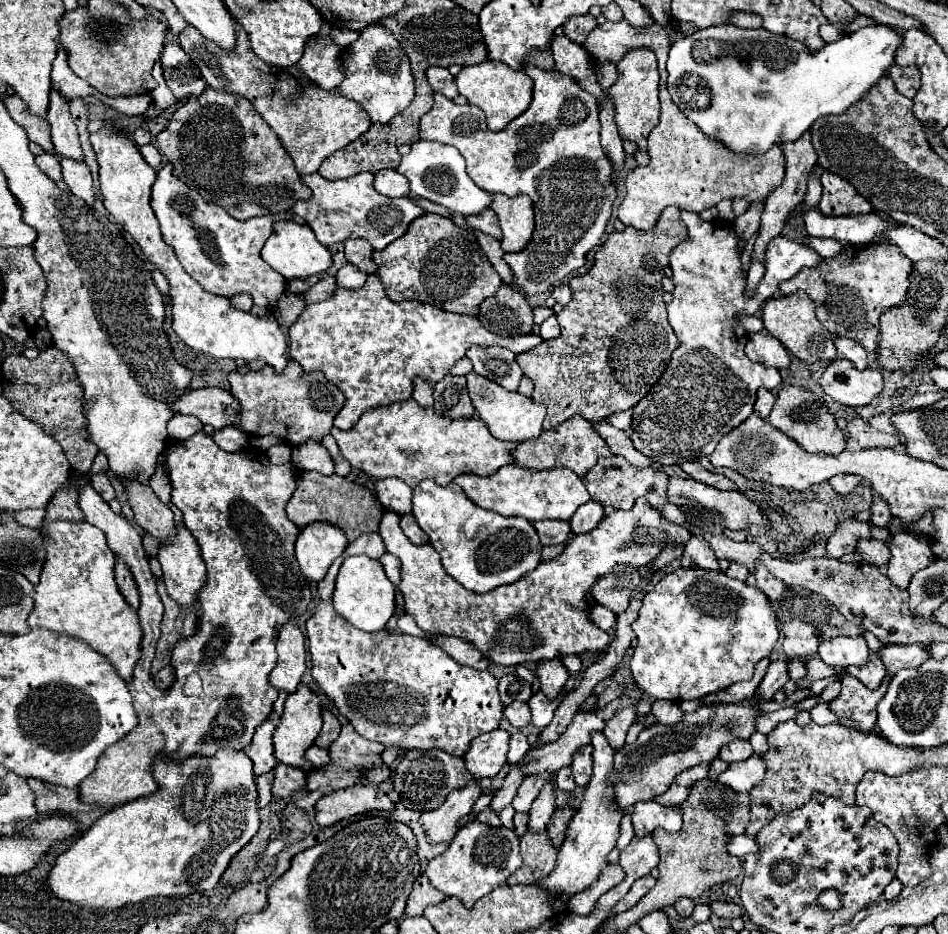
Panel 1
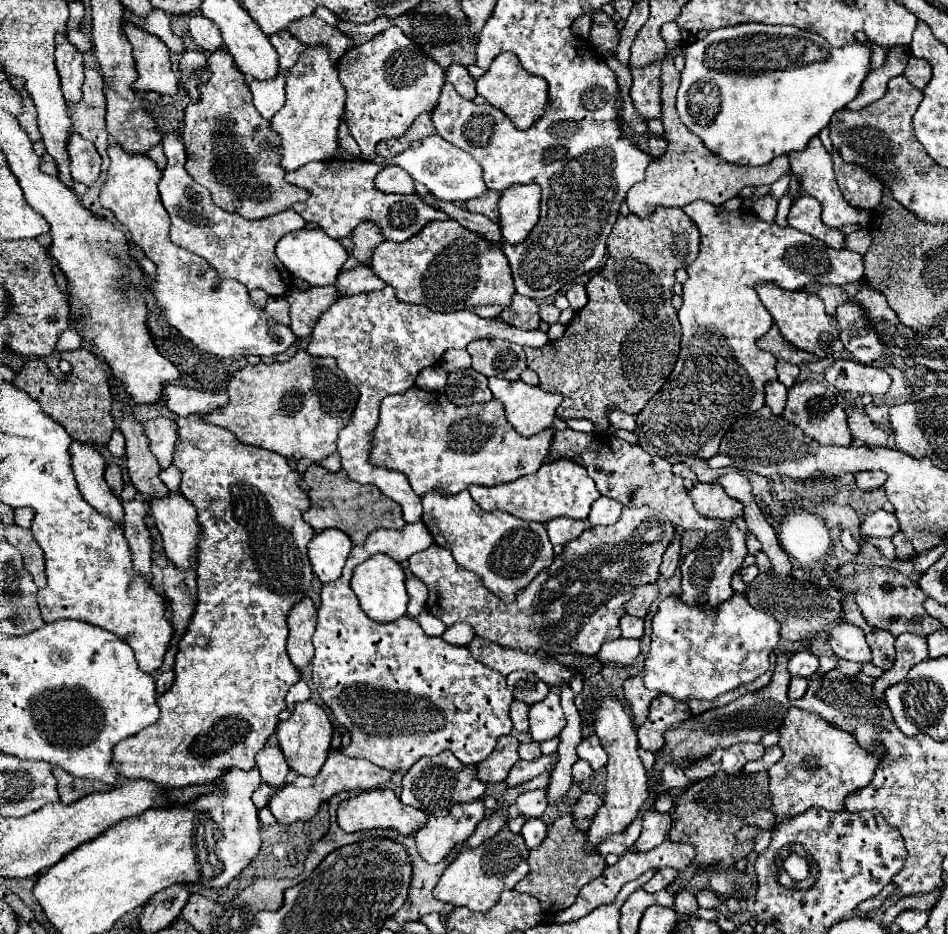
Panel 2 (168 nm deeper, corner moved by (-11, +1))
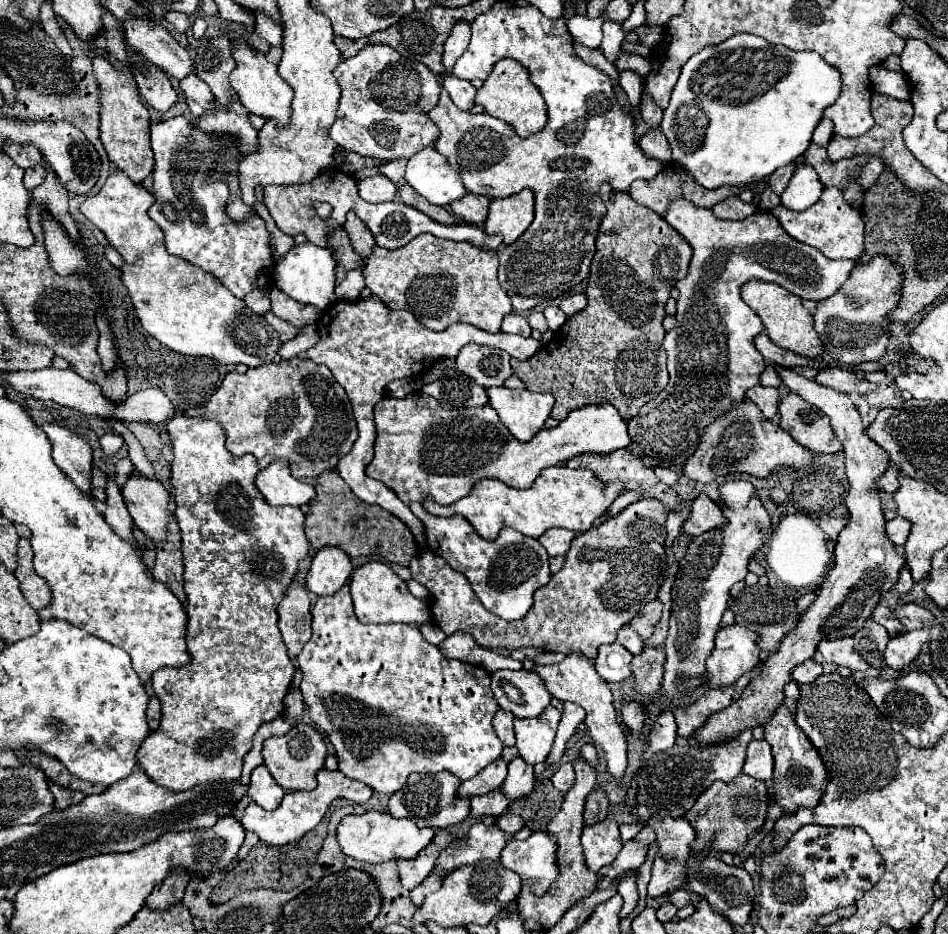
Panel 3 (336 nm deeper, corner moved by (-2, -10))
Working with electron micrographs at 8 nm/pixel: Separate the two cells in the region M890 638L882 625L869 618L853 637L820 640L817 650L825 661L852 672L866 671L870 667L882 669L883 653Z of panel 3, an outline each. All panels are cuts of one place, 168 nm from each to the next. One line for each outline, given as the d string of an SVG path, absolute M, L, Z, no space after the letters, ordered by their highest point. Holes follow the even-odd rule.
M869 618L865 621L865 625L857 629L853 635L855 651L870 667L882 669L885 662L883 653L890 638L882 625Z
M853 637L841 639L823 639L818 643L817 650L823 659L839 667L845 667L852 672L866 671L870 665L855 651Z

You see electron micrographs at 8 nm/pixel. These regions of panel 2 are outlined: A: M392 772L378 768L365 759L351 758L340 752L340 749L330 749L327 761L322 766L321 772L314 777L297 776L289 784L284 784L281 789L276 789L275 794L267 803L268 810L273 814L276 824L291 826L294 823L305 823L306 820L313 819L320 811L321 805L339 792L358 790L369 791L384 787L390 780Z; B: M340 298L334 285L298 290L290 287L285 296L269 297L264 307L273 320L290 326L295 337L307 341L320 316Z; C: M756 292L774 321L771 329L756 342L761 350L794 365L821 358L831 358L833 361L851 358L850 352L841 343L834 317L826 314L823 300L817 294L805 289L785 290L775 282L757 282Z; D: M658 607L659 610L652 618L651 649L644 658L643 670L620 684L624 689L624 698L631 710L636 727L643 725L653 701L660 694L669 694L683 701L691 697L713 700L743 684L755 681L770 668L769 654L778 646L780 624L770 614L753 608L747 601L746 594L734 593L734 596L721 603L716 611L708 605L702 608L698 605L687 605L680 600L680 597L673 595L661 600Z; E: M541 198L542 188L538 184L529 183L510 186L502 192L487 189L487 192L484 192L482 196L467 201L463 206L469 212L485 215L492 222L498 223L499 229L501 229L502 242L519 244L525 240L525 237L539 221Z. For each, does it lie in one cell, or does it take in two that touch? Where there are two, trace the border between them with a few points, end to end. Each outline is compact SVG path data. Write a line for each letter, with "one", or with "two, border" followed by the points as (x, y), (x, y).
A: one
B: two, border (284, 296), (289, 305), (290, 325)
C: two, border (774, 322), (780, 332), (791, 343), (796, 347), (813, 353), (818, 358)
D: two, border (643, 670), (644, 684), (649, 689), (660, 693)
E: two, border (502, 192), (497, 202), (498, 222)

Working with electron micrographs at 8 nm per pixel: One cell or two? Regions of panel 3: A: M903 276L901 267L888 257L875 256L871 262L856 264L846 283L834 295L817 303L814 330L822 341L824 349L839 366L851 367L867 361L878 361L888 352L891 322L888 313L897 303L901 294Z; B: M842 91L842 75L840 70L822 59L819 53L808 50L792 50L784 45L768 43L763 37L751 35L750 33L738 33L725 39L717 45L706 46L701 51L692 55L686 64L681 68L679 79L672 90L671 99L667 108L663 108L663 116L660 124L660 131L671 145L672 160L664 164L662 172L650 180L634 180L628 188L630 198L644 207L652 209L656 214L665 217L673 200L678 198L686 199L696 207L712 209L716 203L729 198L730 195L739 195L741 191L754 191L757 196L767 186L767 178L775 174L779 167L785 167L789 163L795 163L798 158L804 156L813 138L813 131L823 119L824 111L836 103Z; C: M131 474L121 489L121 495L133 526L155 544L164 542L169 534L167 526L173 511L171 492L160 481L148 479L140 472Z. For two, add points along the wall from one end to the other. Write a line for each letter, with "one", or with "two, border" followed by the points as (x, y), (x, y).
A: one
B: two, border (671, 160), (706, 189), (765, 179)
C: one

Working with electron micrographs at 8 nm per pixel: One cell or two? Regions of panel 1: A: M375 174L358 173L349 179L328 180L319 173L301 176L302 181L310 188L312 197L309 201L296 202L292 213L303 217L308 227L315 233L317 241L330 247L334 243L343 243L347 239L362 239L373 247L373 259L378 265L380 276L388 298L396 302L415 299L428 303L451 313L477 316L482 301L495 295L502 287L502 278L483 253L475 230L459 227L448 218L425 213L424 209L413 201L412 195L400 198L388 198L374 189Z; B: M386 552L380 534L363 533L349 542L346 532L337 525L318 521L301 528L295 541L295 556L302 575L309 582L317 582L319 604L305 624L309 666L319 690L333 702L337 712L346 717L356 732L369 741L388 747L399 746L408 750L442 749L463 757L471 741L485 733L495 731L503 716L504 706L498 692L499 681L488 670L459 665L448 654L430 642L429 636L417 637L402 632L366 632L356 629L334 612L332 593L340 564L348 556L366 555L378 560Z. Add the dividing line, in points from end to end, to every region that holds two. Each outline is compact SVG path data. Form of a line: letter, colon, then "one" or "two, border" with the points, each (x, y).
A: two, border (424, 213), (420, 214), (396, 240), (393, 240), (380, 250), (373, 251)
B: two, border (349, 542), (333, 562), (317, 582)

